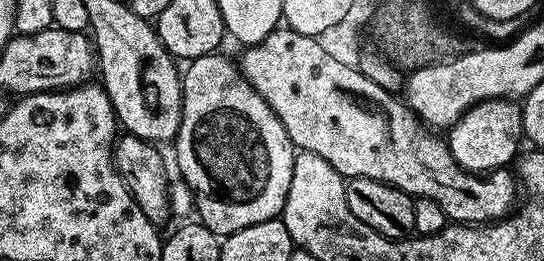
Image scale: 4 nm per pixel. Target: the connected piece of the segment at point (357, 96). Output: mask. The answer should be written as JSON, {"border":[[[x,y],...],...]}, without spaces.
{"border":[[[277,28],[270,32],[270,36],[266,36],[266,40],[247,47],[243,53],[244,55],[238,58],[238,65],[244,74],[244,79],[256,89],[258,96],[262,96],[262,100],[266,100],[266,104],[270,104],[270,108],[278,116],[278,120],[282,120],[282,124],[290,136],[293,147],[295,147],[297,151],[306,154],[322,156],[322,160],[326,160],[326,164],[333,166],[339,174],[344,175],[345,179],[369,178],[370,180],[378,180],[379,182],[390,184],[402,192],[411,194],[413,199],[429,198],[430,200],[434,200],[434,204],[438,204],[438,208],[442,208],[445,219],[447,219],[449,223],[459,224],[461,226],[482,226],[490,222],[499,222],[501,218],[508,217],[517,205],[518,182],[514,177],[513,171],[511,174],[511,169],[501,168],[499,170],[489,170],[481,174],[470,170],[463,170],[454,160],[447,141],[445,141],[441,135],[440,138],[436,135],[439,133],[433,132],[429,127],[425,126],[399,97],[390,96],[386,91],[383,91],[378,84],[374,84],[373,80],[367,79],[360,70],[357,68],[348,68],[330,56],[329,53],[322,49],[317,37],[311,38],[310,36],[299,34],[287,28]]]}

